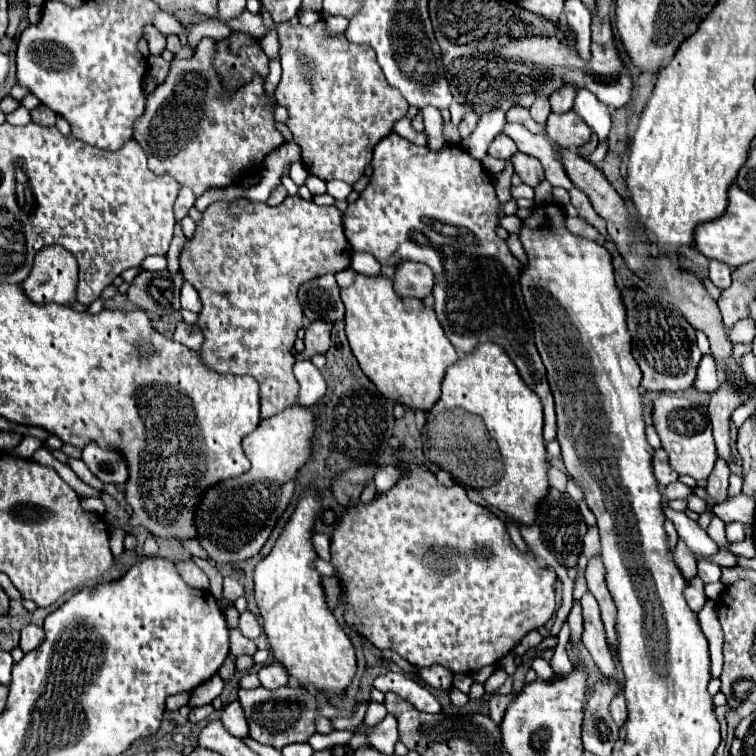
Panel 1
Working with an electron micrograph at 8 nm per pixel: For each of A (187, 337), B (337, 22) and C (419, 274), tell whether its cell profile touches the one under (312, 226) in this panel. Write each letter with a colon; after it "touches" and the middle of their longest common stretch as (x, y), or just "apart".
A: touches (201, 336)
B: apart
C: apart

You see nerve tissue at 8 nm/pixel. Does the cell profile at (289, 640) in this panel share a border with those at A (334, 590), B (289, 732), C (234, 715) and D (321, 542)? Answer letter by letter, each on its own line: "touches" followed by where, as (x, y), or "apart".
A: touches (324, 594)
B: touches (306, 686)
C: apart
D: touches (312, 545)

